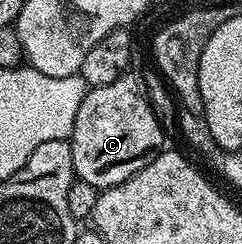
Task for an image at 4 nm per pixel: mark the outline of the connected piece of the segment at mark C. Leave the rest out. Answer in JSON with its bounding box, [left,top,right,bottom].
[69,74,163,189]

